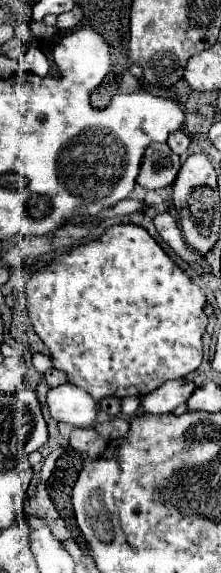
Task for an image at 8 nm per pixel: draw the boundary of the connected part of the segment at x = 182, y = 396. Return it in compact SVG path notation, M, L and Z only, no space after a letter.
M189 379L165 381L159 389L141 397L141 407L145 413L151 415L171 413L177 405L185 403L193 391L195 391L195 383L191 383Z

